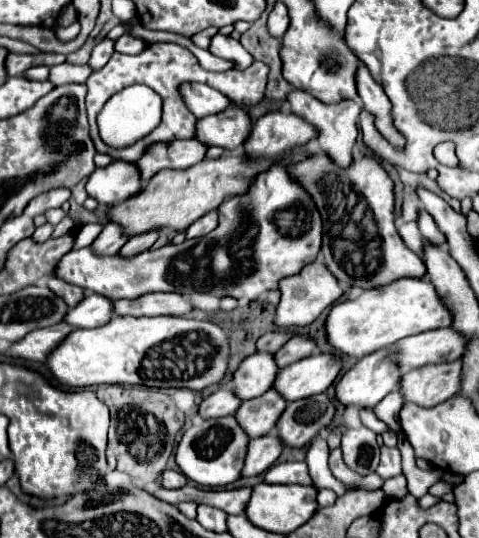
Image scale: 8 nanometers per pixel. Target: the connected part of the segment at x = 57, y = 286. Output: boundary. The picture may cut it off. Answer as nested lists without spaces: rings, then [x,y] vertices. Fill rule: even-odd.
[[[51,275],[47,279],[47,287],[51,287],[53,293],[59,293],[59,297],[63,297],[69,307],[75,307],[85,297],[83,289],[79,289],[77,285],[71,285],[71,283],[63,281],[63,279],[59,279],[57,275]]]

